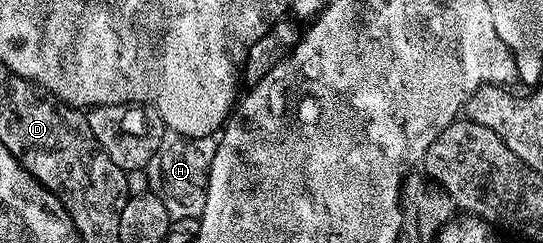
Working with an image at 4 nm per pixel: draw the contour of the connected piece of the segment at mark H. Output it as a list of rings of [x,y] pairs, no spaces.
[[[166,131],[161,137],[159,146],[144,172],[149,179],[149,192],[163,202],[167,214],[173,220],[191,220],[200,217],[209,185],[211,162],[215,158],[218,137],[203,138],[180,136],[178,132]]]

